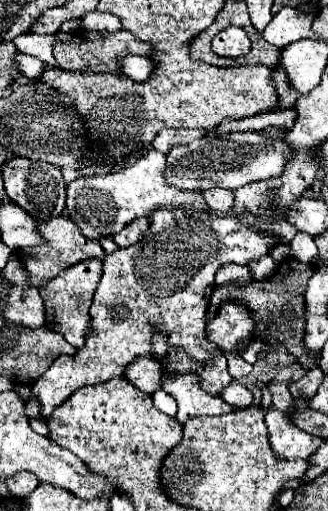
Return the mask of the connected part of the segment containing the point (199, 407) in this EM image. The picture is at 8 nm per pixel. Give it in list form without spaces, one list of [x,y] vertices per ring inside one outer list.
[[[173,374],[173,376],[163,376],[163,390],[169,392],[179,406],[179,412],[175,420],[179,424],[185,424],[193,416],[220,416],[232,412],[232,407],[223,399],[211,396],[197,386],[197,376],[183,376],[183,374]]]

